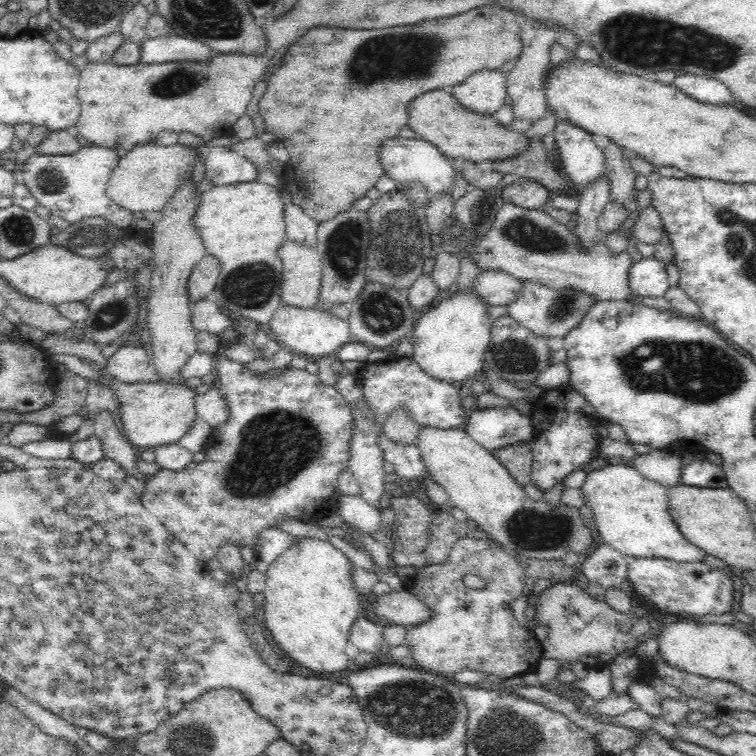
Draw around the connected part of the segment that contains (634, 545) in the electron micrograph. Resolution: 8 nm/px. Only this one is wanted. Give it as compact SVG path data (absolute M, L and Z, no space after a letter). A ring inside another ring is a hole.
M608 464L586 474L579 487L582 492L582 504L593 514L597 526L598 538L622 554L638 557L668 558L676 562L701 561L706 556L703 550L690 544L678 530L669 513L668 489L660 483L645 478L633 466Z

